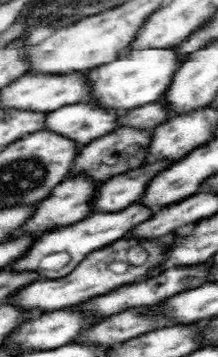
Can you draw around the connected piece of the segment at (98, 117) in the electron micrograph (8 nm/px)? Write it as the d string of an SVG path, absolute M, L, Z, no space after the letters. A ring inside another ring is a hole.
M84 101L45 113L45 130L61 134L64 138L77 142L77 148L82 148L116 130L115 122L119 114L116 111L104 111Z

